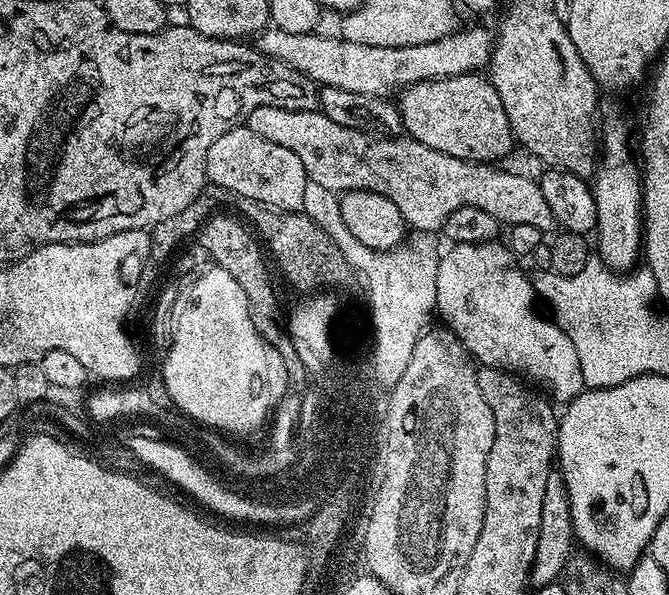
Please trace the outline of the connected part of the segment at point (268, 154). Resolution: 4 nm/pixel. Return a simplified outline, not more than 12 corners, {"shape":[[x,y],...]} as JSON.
{"shape":[[231,128],[207,179],[300,212],[308,175],[294,150]]}

